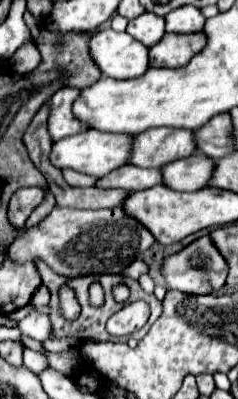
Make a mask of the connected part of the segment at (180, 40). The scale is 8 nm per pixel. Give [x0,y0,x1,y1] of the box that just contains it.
[150,32,208,68]

